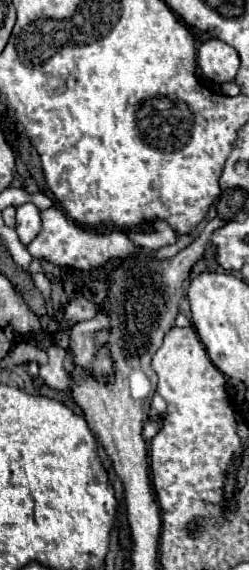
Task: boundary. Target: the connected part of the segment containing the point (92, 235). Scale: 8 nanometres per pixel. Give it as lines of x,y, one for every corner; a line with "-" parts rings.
53,207
47,211
41,211
41,221
41,231
27,249
34,258
49,261
61,268
89,271
107,263
109,257
131,257
137,251
141,251
141,247
135,245
123,231
107,231
107,233
101,233
95,229
87,231

